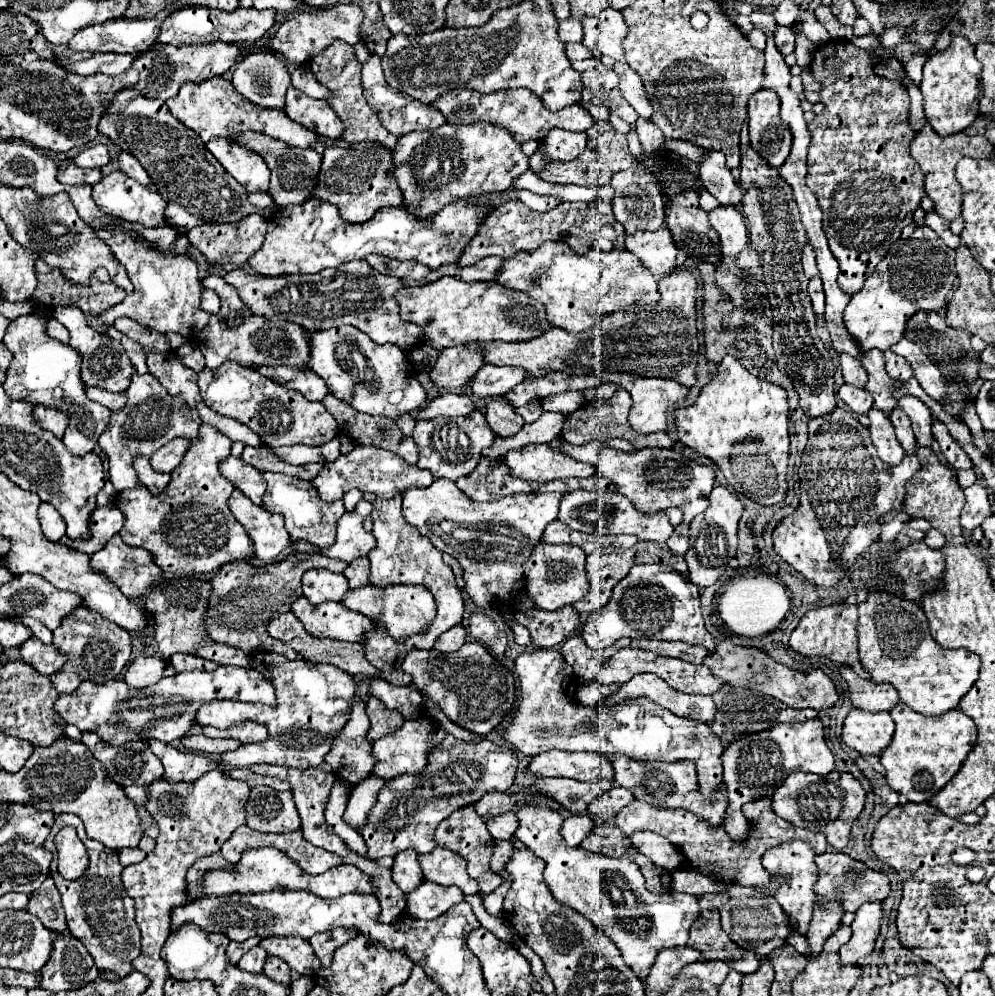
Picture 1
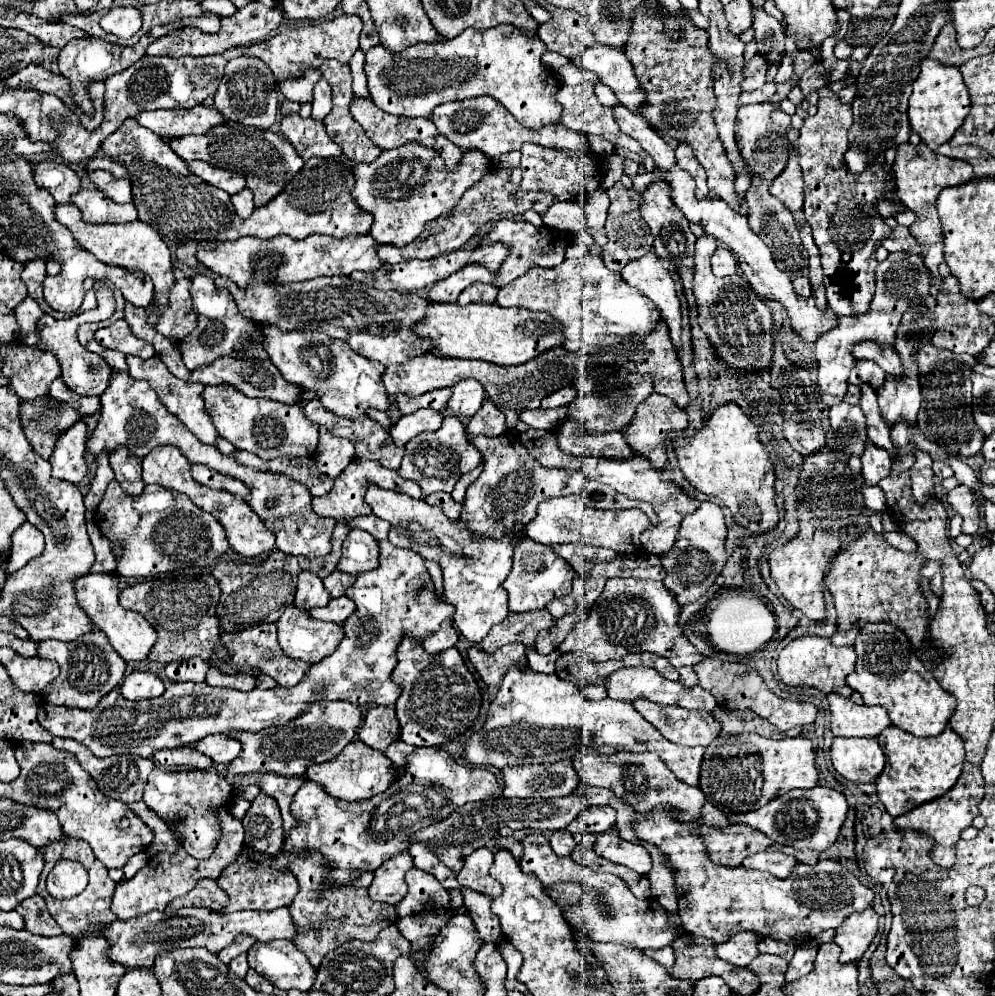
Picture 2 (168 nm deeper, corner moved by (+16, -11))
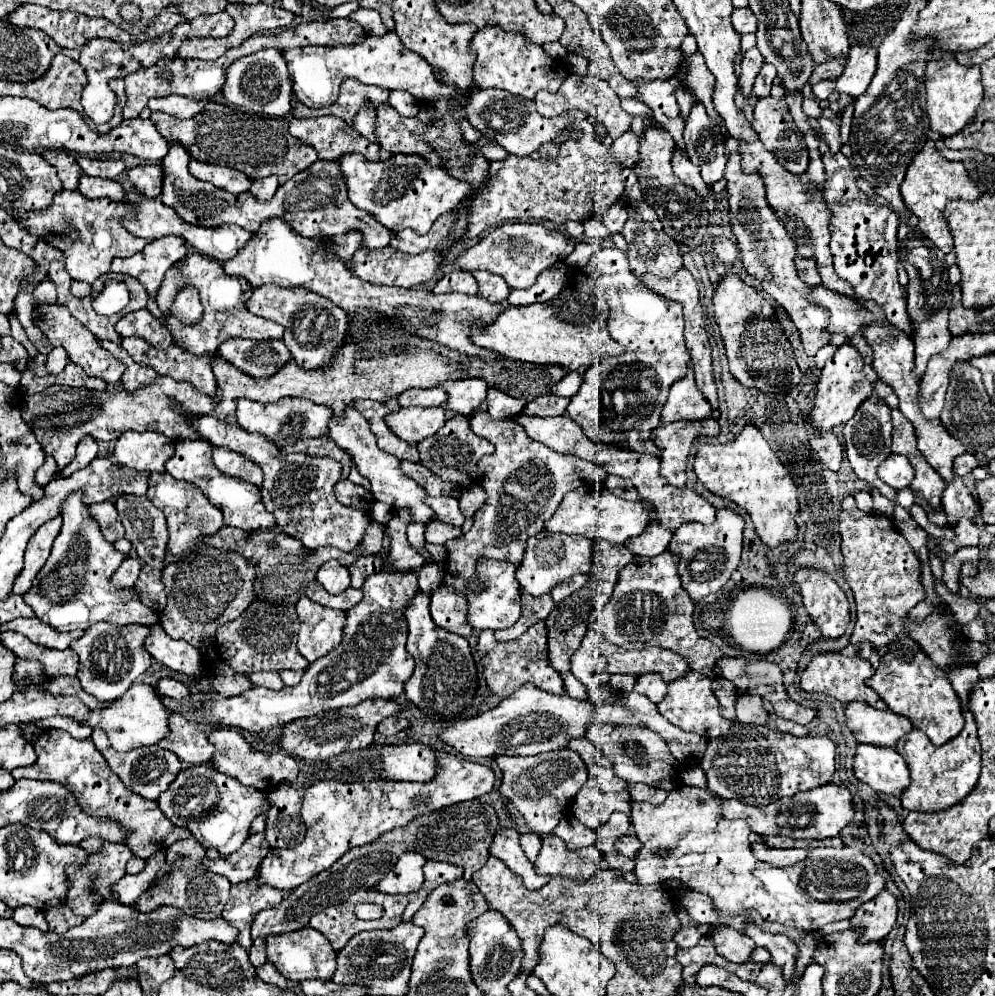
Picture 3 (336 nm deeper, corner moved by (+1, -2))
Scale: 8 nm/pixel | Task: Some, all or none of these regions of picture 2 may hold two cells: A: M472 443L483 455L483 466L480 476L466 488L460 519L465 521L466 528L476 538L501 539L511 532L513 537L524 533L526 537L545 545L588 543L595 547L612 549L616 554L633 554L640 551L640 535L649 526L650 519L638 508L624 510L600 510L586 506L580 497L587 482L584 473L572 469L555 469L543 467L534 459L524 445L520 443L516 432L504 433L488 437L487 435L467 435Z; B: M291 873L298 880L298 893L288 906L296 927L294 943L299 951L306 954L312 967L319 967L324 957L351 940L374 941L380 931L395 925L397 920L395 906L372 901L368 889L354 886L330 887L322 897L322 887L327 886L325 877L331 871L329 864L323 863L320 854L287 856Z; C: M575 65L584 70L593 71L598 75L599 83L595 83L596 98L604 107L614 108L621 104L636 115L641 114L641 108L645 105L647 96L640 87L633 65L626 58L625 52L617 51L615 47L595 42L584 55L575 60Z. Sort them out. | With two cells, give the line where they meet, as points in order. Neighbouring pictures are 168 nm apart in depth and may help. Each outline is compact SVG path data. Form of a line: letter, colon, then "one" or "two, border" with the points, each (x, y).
A: two, border (579, 495), (553, 496), (541, 501), (536, 508), (535, 516), (523, 528), (524, 532)
B: one
C: two, border (599, 82), (603, 82), (620, 103)

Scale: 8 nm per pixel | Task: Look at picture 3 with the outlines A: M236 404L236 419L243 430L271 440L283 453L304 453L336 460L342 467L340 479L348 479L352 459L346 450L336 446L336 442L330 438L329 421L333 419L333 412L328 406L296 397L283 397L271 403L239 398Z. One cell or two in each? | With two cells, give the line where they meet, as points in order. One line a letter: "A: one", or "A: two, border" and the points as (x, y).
A: two, border (329, 437), (303, 438), (294, 443), (287, 444), (282, 449)

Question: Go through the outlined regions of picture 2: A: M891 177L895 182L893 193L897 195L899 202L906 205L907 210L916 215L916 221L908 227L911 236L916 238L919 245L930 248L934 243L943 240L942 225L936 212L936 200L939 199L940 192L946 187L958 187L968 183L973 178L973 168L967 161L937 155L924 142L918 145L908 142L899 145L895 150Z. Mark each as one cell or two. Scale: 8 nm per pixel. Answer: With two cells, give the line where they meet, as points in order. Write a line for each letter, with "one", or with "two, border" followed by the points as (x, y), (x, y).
A: one

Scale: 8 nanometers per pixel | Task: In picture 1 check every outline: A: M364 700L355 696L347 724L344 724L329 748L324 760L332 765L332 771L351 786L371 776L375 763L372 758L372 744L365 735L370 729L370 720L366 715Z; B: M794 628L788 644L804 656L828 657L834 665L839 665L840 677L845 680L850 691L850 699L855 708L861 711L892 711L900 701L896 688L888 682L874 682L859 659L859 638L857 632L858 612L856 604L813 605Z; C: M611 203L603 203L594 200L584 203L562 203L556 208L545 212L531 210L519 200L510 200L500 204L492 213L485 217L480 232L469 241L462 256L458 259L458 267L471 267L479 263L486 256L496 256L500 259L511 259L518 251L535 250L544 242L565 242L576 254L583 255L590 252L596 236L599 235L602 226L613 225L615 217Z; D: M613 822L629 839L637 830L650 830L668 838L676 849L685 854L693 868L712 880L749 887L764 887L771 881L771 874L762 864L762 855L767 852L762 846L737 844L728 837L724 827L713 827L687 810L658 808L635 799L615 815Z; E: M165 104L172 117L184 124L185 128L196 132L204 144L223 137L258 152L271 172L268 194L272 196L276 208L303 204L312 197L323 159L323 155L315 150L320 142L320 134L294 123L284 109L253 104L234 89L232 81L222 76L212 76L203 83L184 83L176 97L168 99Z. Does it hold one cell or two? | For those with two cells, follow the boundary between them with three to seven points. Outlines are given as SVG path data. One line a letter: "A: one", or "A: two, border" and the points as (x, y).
A: one
B: two, border (839, 665), (846, 664), (862, 677), (869, 678)
C: one
D: one
E: two, border (232, 138), (244, 131), (260, 131), (296, 147), (314, 148)

